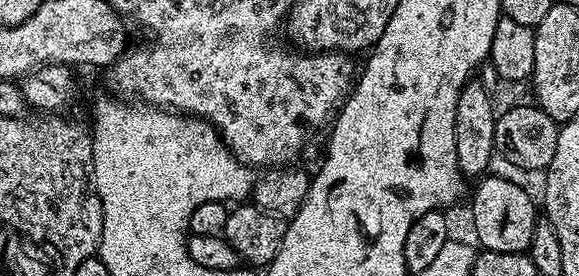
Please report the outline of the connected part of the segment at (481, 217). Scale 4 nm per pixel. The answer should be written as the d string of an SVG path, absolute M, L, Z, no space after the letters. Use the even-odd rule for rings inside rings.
M487 174L478 181L471 200L471 224L475 227L478 247L488 252L527 252L533 242L533 232L541 218L537 200L519 184L503 176Z

